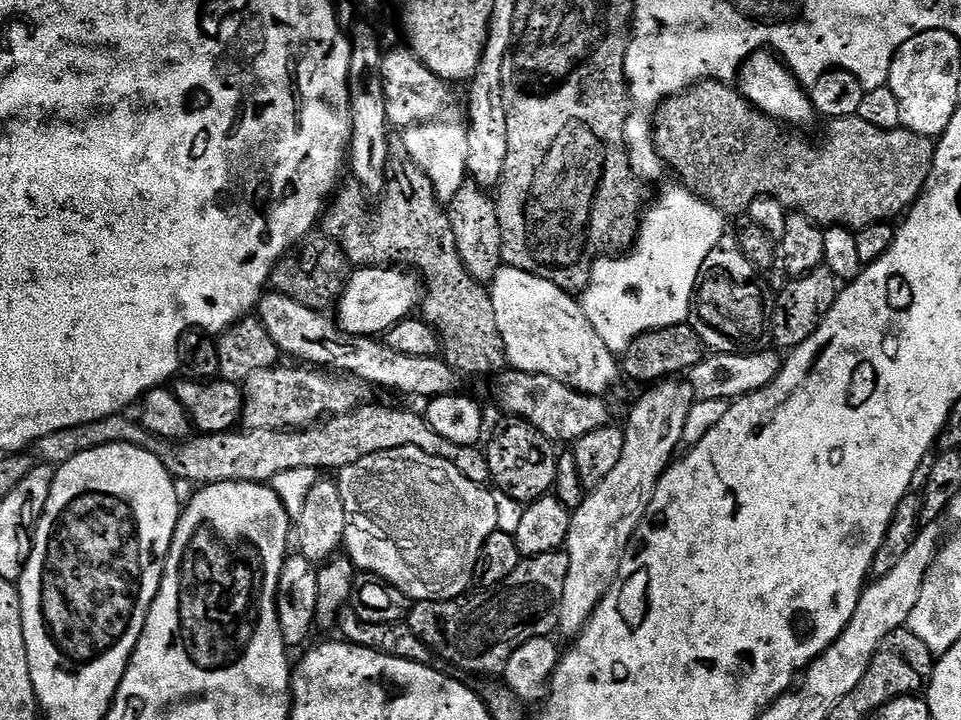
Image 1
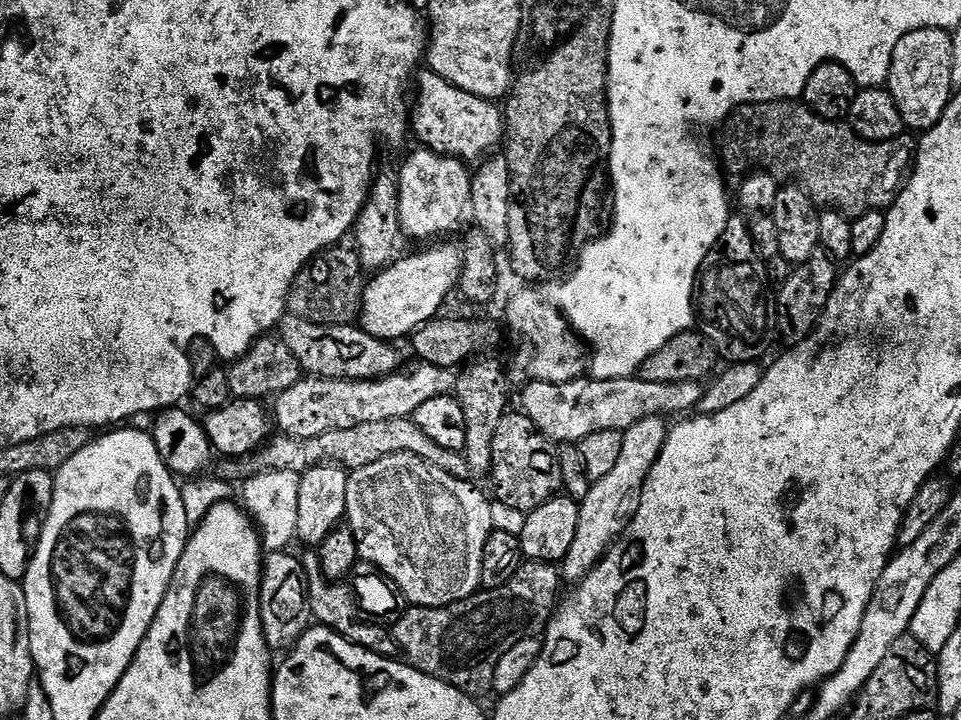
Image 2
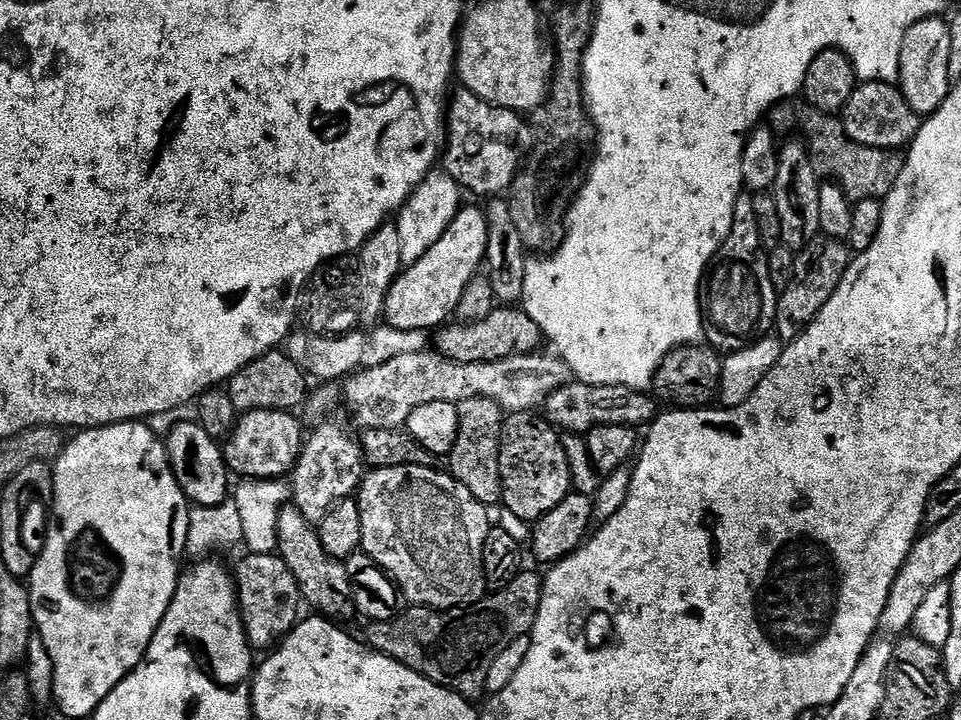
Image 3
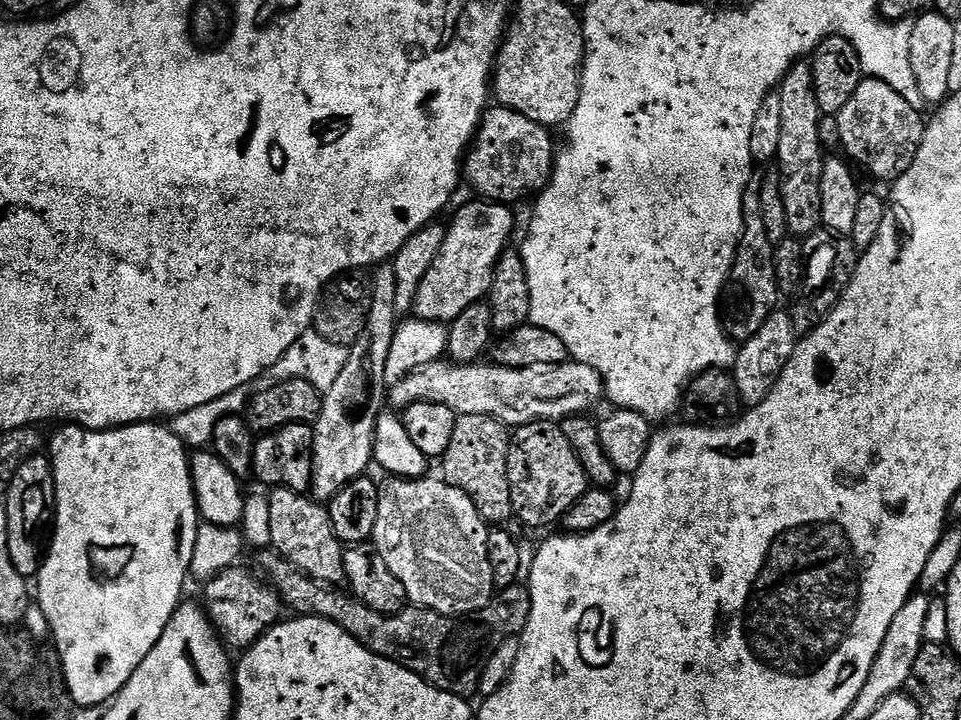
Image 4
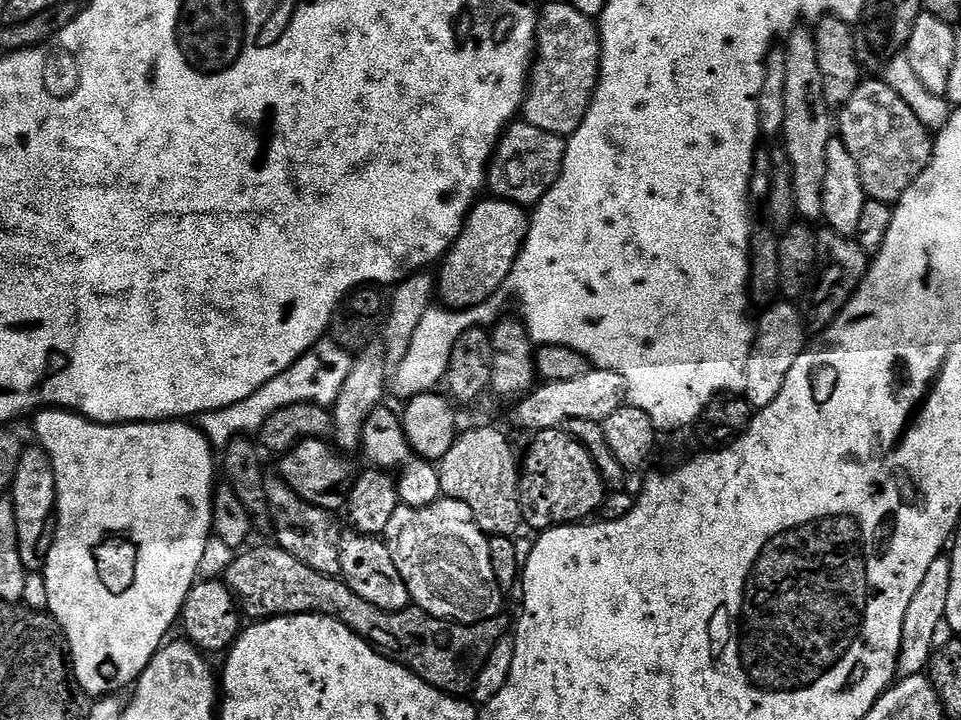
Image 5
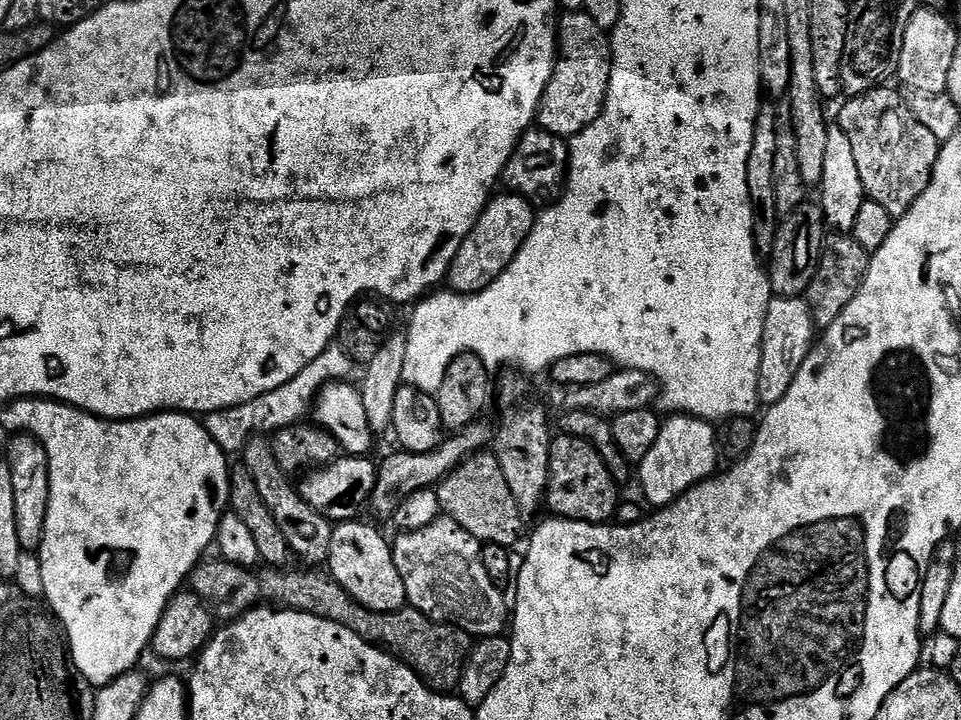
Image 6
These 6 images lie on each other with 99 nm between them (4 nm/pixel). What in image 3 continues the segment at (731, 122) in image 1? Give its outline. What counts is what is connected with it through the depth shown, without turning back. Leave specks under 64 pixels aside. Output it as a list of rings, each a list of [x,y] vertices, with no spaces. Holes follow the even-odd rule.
[[[792,102],[775,104],[767,113],[767,123],[776,134],[792,132],[797,128],[804,135],[802,140],[812,154],[813,164],[829,181],[837,184],[849,200],[883,201],[890,190],[894,190],[894,182],[898,182],[898,174],[902,174],[904,169],[904,156],[899,151],[887,152],[881,148],[862,146],[846,134],[843,119],[809,106],[796,109],[794,105]]]

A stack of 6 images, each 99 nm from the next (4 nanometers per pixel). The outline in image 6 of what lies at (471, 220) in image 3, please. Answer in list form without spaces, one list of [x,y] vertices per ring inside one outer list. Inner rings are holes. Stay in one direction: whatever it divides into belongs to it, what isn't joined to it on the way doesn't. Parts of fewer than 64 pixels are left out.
[[[503,195],[488,201],[466,242],[462,242],[458,254],[454,254],[454,262],[446,277],[447,287],[451,291],[461,292],[464,296],[475,296],[477,292],[486,290],[486,286],[490,286],[490,282],[498,279],[510,266],[510,262],[514,262],[518,250],[522,250],[537,213],[532,212],[533,205],[524,197]]]

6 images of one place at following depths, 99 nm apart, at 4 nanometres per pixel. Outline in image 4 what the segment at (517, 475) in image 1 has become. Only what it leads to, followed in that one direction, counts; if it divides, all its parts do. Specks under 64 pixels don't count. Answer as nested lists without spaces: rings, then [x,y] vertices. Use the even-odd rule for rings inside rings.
[[[535,420],[511,433],[508,445],[508,481],[515,519],[528,528],[559,525],[572,507],[588,492],[590,485],[578,454],[566,442],[559,423]]]

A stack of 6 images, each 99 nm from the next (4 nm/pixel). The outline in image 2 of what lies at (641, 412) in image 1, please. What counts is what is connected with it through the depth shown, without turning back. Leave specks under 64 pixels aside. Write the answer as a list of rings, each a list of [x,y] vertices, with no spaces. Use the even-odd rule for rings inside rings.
[[[651,416],[623,433],[622,455],[614,465],[614,470],[606,474],[606,478],[595,481],[586,498],[579,501],[580,517],[577,533],[571,543],[569,553],[562,561],[562,576],[565,581],[579,582],[590,574],[599,560],[603,560],[609,548],[619,540],[620,535],[640,509],[640,499],[646,478],[658,462],[658,454],[662,454],[662,446],[668,437],[670,424],[664,416]]]

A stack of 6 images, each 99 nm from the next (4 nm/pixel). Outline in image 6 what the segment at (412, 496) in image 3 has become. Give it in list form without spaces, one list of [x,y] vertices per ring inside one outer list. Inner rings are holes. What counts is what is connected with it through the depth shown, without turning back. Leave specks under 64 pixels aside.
[[[441,514],[430,526],[413,532],[401,531],[399,535],[391,547],[411,607],[438,624],[453,624],[473,638],[499,636],[509,627],[510,604],[504,601],[496,581],[486,574],[480,557],[482,545],[462,530],[458,522]]]

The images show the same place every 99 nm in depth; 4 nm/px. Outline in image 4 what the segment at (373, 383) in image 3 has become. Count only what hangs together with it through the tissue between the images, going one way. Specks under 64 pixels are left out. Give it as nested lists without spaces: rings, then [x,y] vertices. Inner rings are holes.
[[[441,358],[408,373],[390,388],[393,409],[403,410],[418,402],[434,402],[438,406],[450,406],[457,416],[482,414],[501,420],[513,429],[535,420],[559,422],[568,416],[591,413],[591,408],[605,396],[604,380],[598,370],[575,362],[558,366],[501,368],[491,362],[466,365]]]

